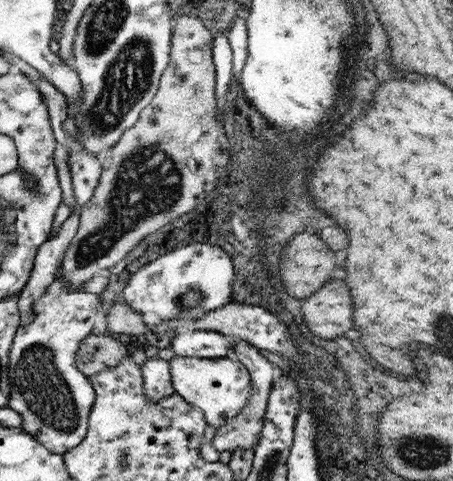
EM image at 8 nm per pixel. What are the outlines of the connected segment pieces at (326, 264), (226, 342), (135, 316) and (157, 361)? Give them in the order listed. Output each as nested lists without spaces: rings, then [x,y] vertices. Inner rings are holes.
[[[300,233],[290,239],[290,242],[286,245],[286,250],[280,263],[280,270],[284,286],[286,286],[289,294],[302,300],[314,294],[328,281],[332,280],[330,276],[338,270],[336,252],[328,250],[326,244],[318,236]]]
[[[197,330],[178,332],[169,346],[178,356],[222,358],[234,350],[233,338],[221,332]]]
[[[121,297],[115,300],[107,316],[108,330],[118,334],[141,336],[146,332],[146,324],[139,312],[134,312]]]
[[[158,356],[148,358],[141,366],[142,376],[145,378],[145,395],[150,400],[157,401],[175,392],[169,368],[169,360]]]

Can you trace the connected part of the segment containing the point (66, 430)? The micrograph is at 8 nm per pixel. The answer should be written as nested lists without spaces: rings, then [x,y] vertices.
[[[65,276],[57,277],[45,291],[44,296],[33,302],[34,320],[20,325],[13,338],[9,352],[8,382],[11,395],[8,407],[22,417],[22,430],[35,436],[47,449],[63,455],[78,446],[85,437],[89,414],[95,401],[94,387],[76,362],[80,344],[94,328],[102,304],[102,295],[84,290],[74,292]]]

